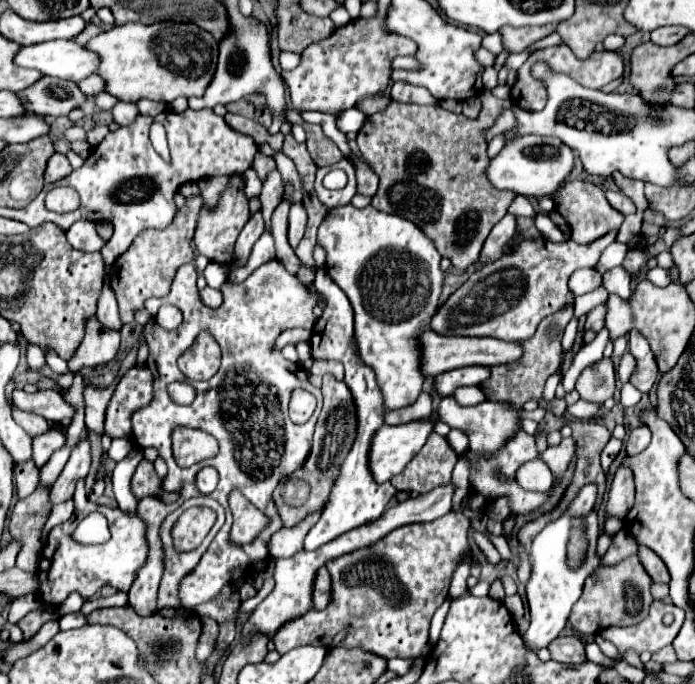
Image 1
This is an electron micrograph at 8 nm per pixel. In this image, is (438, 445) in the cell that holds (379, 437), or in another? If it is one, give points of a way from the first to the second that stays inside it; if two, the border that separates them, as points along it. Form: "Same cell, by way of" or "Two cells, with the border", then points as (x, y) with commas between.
Two cells, with the border (390, 481), (392, 476), (402, 472), (411, 463), (412, 458), (426, 445), (427, 439), (435, 433)

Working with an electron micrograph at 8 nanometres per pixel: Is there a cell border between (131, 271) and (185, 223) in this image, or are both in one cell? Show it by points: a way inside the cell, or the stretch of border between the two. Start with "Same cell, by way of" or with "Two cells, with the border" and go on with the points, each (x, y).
Same cell, by way of (159, 250)

